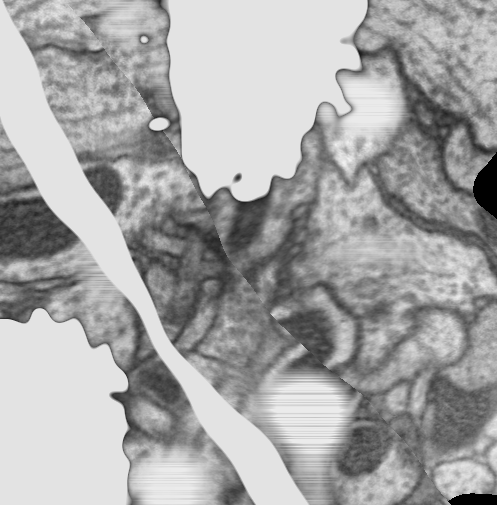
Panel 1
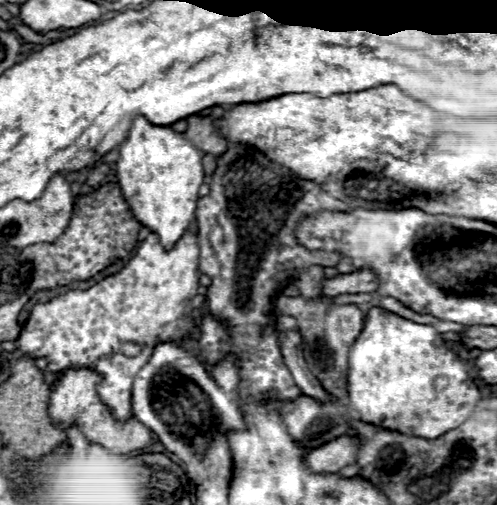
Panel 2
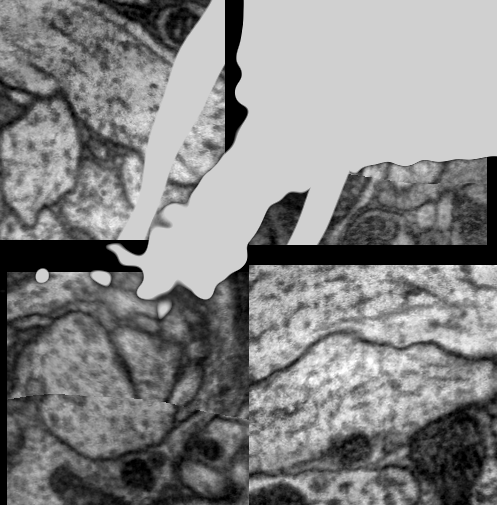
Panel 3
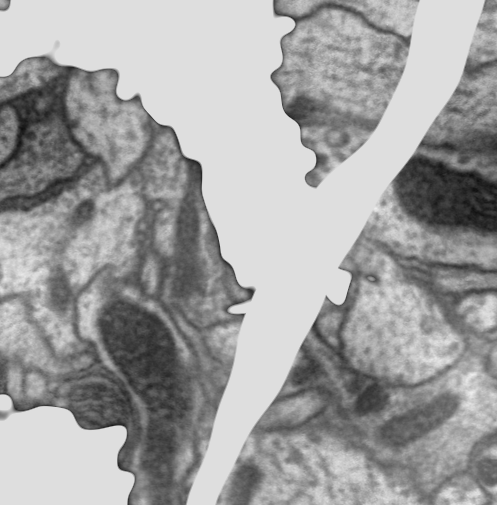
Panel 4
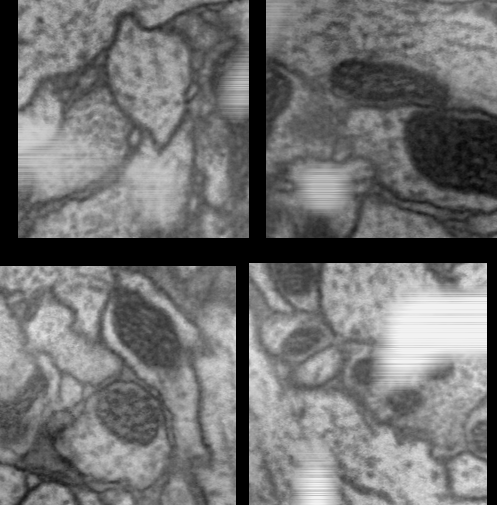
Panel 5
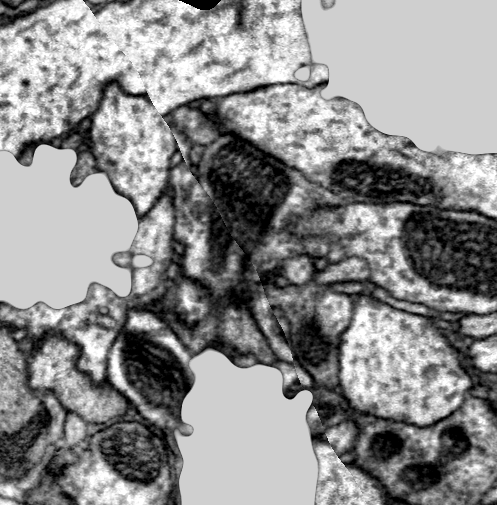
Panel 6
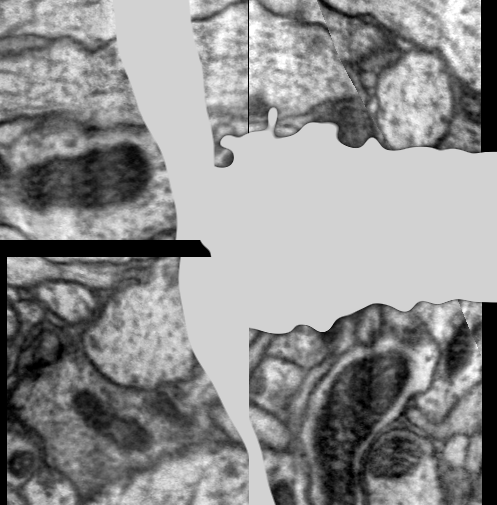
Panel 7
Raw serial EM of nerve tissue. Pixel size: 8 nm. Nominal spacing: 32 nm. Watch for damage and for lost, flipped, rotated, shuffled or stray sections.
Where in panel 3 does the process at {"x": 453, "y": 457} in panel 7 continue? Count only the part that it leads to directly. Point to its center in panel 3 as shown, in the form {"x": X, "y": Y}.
{"x": 425, "y": 215}

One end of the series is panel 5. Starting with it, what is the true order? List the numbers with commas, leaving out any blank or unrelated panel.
5, 6, 2, 1, 3, 4, 7

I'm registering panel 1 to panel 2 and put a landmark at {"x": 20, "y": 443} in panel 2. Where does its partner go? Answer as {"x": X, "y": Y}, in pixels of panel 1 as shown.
{"x": 483, "y": 381}

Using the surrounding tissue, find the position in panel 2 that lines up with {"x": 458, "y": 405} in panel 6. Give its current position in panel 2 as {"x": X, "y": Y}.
{"x": 467, "y": 415}

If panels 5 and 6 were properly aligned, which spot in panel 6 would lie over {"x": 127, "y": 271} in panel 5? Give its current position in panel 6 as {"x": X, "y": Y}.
{"x": 135, "y": 310}

